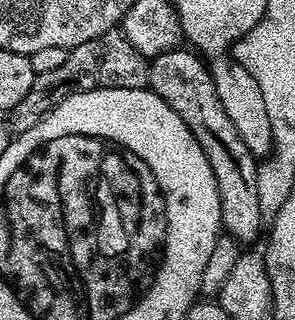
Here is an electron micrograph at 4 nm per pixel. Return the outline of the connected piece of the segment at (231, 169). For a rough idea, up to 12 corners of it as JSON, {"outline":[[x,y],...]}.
{"outline":[[187,48],[147,80],[185,120],[217,180],[222,229],[254,243],[259,166],[208,63]]}

